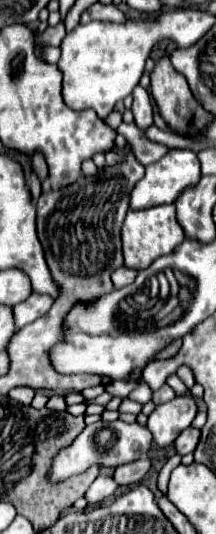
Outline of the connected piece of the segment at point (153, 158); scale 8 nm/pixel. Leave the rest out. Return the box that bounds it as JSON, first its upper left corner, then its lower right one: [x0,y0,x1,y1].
[117,122,167,166]

